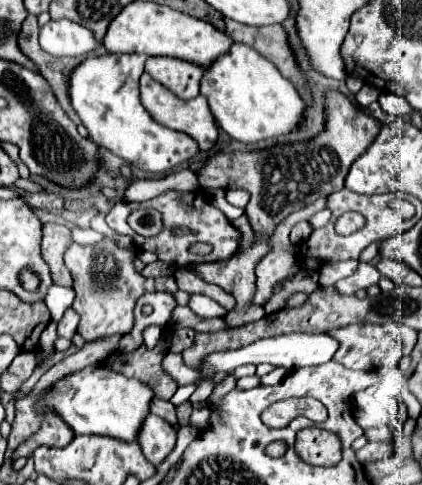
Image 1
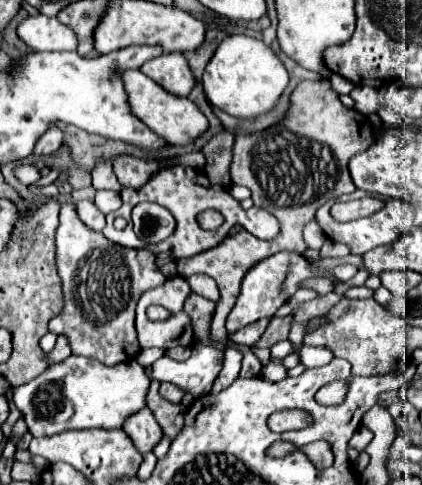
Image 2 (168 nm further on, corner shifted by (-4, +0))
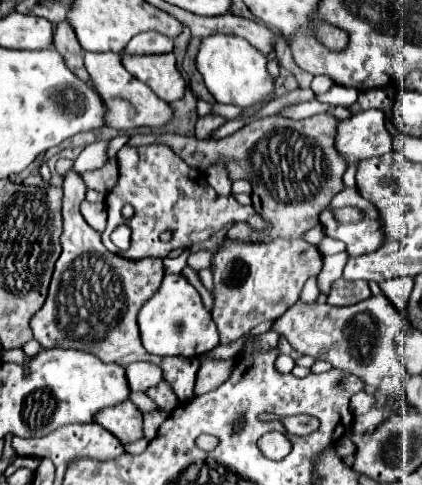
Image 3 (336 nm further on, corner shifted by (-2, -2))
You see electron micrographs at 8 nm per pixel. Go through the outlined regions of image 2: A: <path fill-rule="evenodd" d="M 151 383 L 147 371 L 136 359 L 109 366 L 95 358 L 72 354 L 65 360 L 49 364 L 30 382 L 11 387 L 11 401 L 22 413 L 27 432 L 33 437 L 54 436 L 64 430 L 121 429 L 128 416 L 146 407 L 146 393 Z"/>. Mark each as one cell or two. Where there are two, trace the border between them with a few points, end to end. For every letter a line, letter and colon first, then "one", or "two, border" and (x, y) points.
A: one

